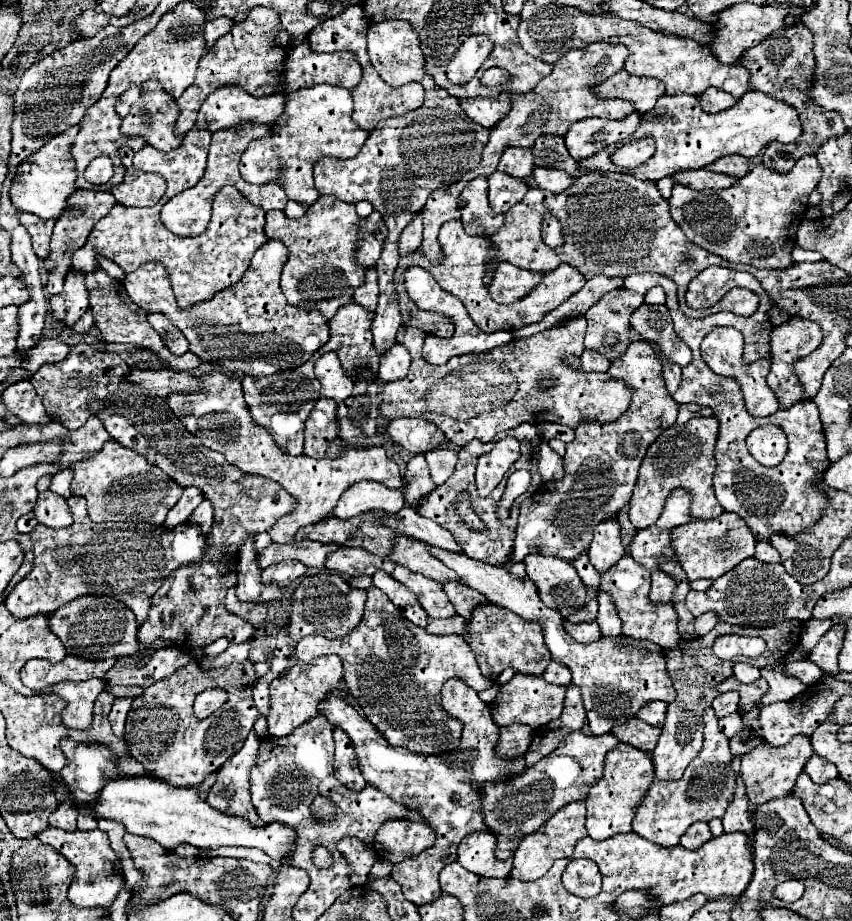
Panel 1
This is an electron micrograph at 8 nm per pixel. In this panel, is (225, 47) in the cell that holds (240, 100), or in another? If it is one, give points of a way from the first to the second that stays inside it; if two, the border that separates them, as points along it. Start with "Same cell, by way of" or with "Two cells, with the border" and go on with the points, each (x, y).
Two cells, with the border (195, 128), (201, 106), (220, 87), (237, 85), (247, 90), (249, 94), (259, 98), (275, 94)

